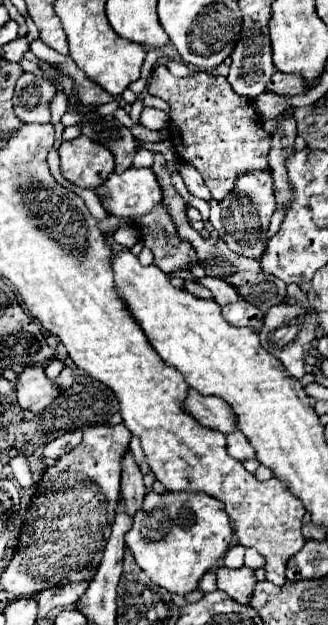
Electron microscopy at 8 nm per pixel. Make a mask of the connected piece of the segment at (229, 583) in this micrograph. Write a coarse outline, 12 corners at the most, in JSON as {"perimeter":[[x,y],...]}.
{"perimeter":[[250,567],[216,571],[218,589],[248,605],[256,573]]}

